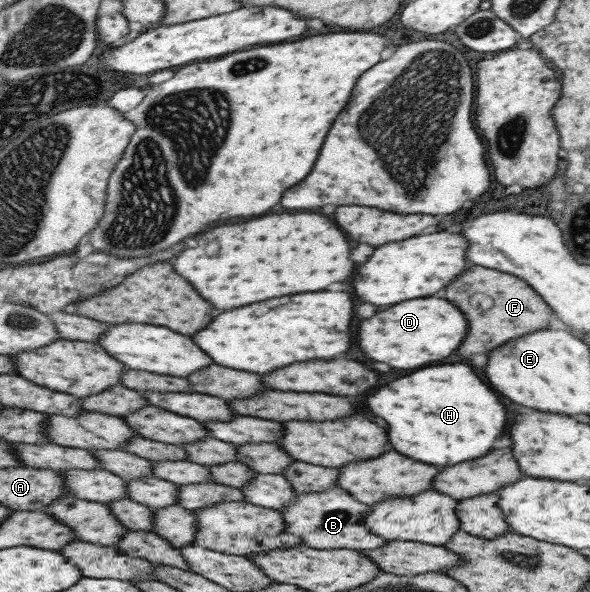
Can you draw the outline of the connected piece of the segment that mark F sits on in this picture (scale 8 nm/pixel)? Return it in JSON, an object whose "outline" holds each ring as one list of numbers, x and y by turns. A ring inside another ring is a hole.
{"outline":[[469,265,468,270,460,278,456,278,452,284,448,284,448,288,444,288,442,298,458,306,468,320,468,332,464,336,464,342,456,350,458,356,466,358,474,354,486,354,502,346,504,342,548,327,550,320,555,320,549,305,542,302,542,298,523,280,480,265]]}

